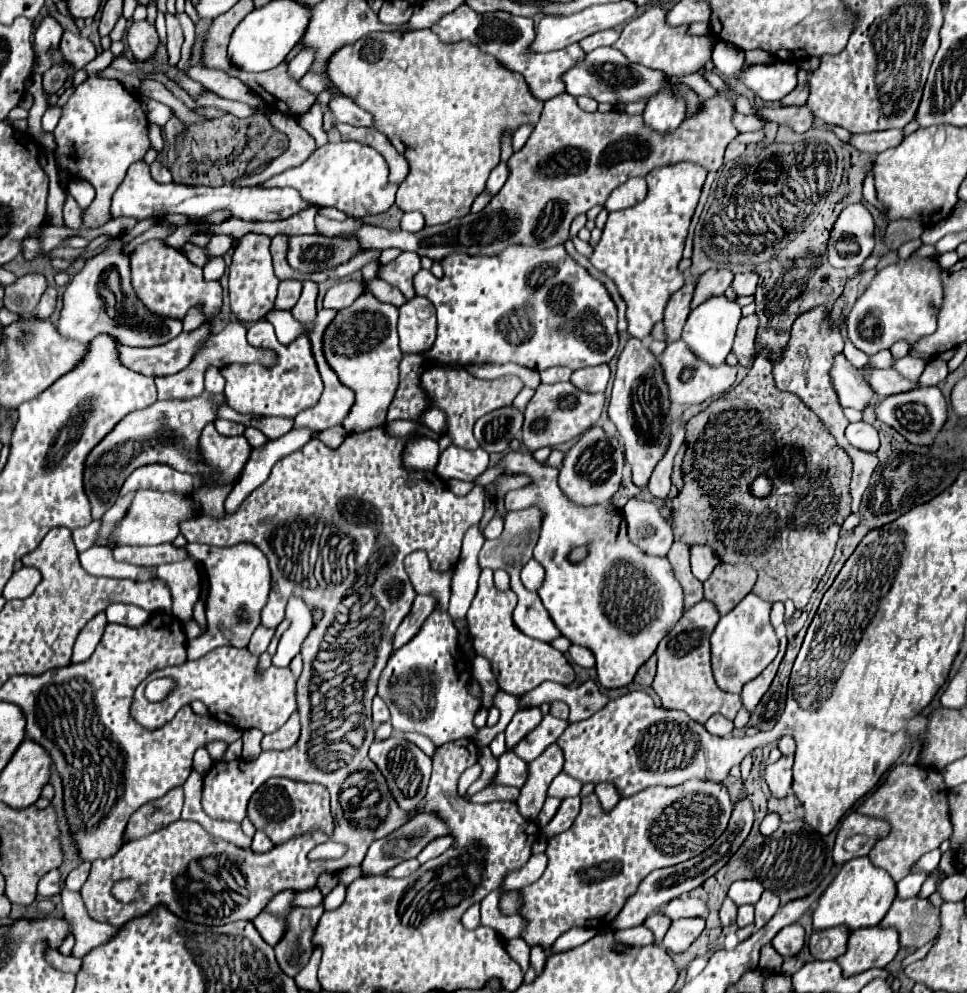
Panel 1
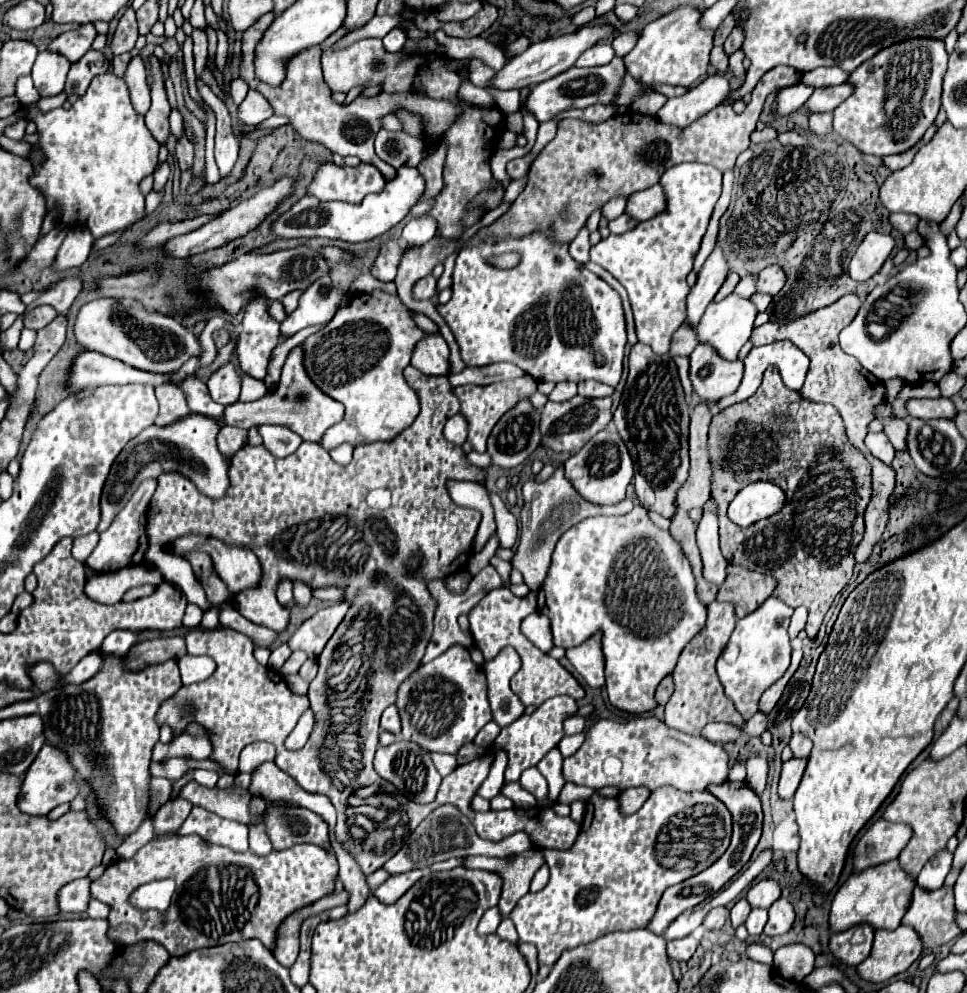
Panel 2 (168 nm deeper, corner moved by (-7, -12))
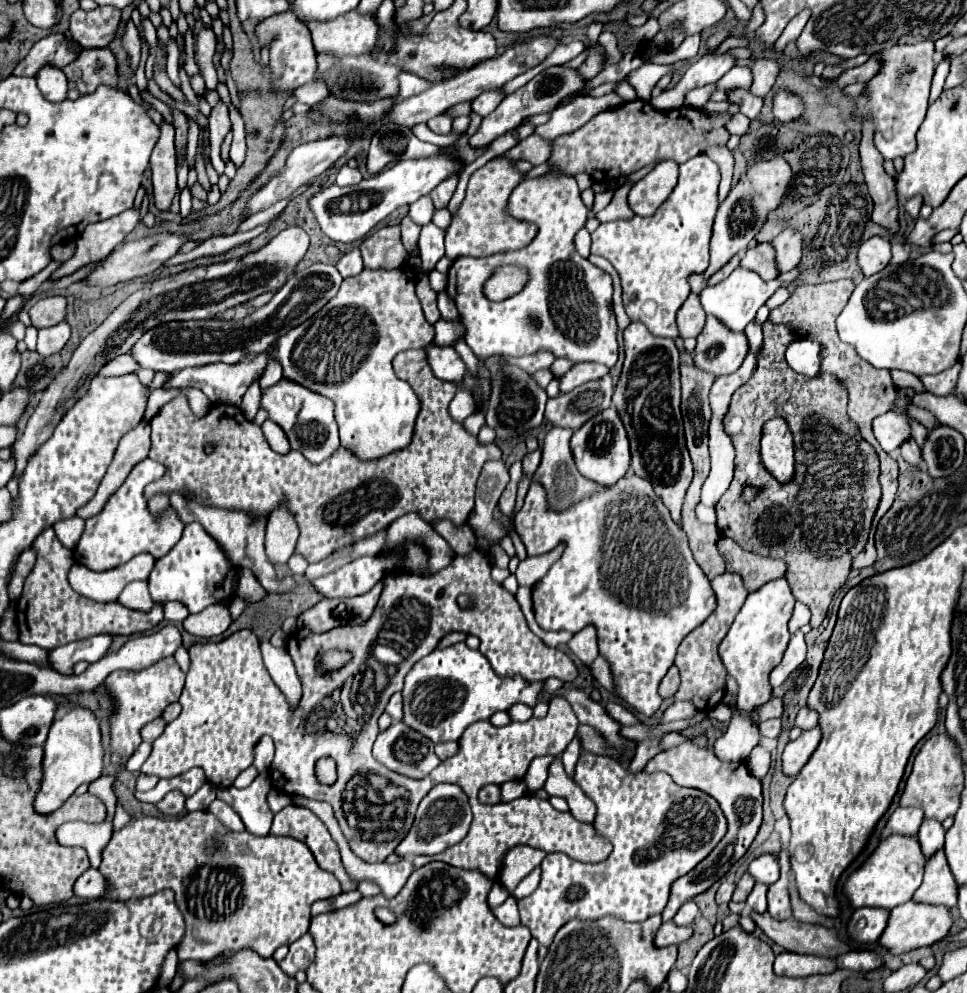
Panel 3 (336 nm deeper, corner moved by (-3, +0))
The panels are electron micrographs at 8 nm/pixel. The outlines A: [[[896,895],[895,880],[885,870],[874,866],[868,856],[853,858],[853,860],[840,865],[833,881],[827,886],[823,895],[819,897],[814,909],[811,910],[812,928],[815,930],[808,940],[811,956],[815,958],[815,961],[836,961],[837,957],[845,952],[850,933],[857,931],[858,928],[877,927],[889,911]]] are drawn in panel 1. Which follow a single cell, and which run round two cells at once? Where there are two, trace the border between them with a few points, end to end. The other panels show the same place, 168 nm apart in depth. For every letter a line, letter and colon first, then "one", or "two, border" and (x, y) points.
A: two, border (815, 931), (843, 925), (849, 933)

